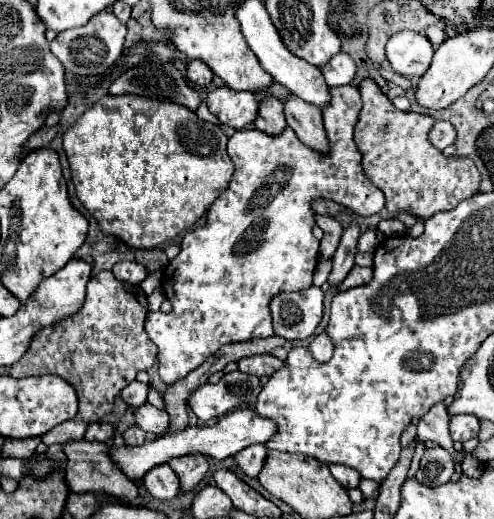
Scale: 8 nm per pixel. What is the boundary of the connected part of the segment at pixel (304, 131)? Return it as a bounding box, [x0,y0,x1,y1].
[284,95,328,153]

